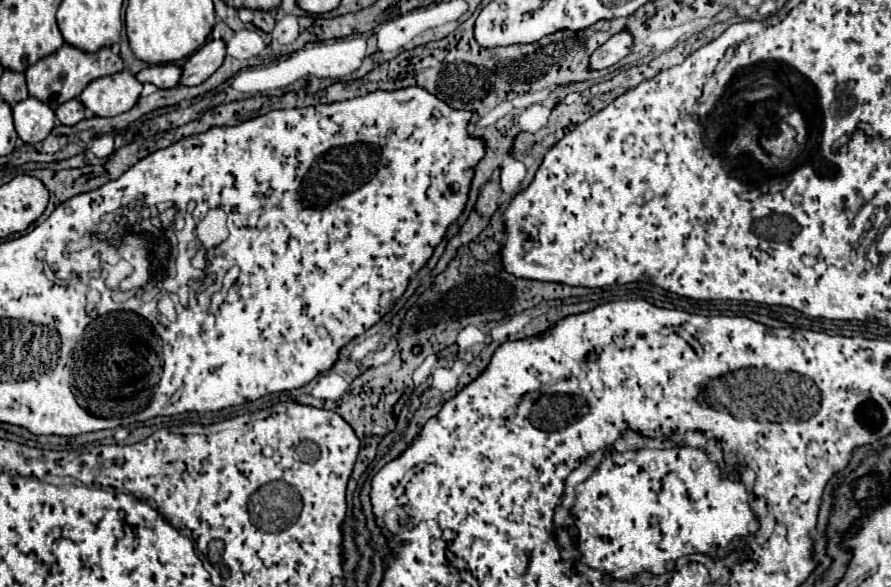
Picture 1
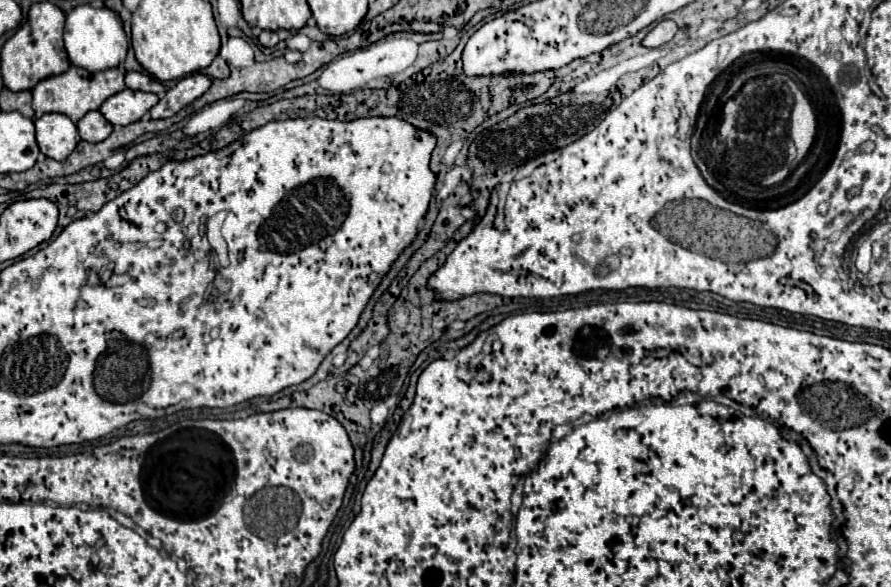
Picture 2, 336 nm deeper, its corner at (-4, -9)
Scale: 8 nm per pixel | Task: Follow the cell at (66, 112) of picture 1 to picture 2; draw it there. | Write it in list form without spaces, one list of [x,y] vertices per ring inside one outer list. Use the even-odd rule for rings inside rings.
[[[95,110],[95,112],[87,112],[77,122],[77,130],[79,130],[79,136],[87,142],[103,142],[111,134],[113,124],[109,124],[105,116],[99,110]]]

